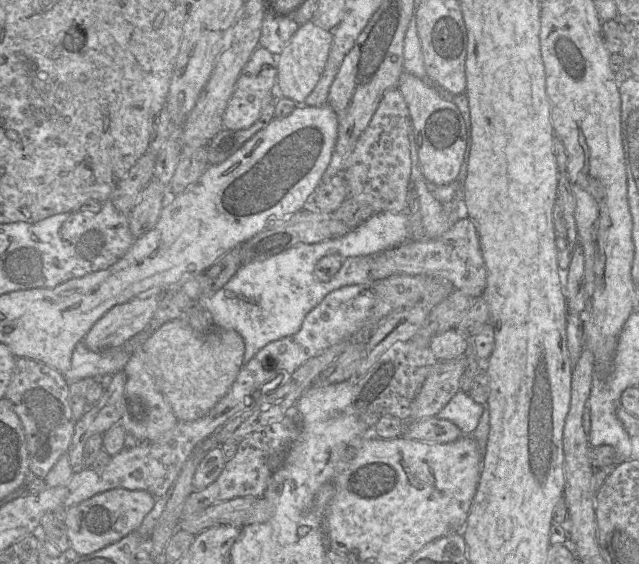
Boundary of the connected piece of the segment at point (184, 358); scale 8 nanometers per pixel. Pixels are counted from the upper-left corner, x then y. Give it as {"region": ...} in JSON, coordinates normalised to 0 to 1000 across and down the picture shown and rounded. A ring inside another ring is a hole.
{"region":[[[288,564],[260,571],[216,608],[216,629],[280,746],[319,739],[355,699],[380,649],[382,624],[382,603],[368,585],[335,578],[324,590],[313,592]]]}

